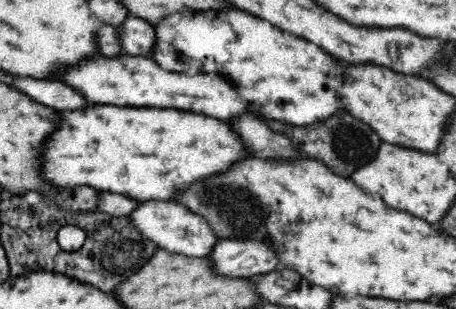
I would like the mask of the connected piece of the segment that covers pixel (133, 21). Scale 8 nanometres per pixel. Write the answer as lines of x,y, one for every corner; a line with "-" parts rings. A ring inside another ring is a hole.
127,18
119,28
117,28
119,42
123,46
123,52
133,54
133,56
147,56
153,52
157,44
157,32
155,24
143,20
143,18

